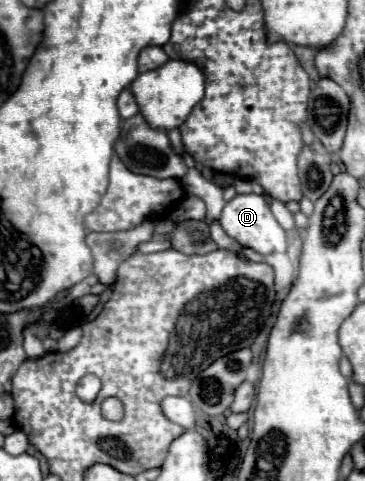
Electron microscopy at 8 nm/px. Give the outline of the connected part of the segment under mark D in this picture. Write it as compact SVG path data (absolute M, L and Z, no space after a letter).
M254 193L236 195L232 201L226 203L226 207L222 211L222 217L220 217L220 225L240 245L252 247L254 251L258 251L262 255L276 253L276 251L286 251L286 247L288 247L288 233L280 227L280 223L272 215L270 205L266 203L264 195L254 195Z

